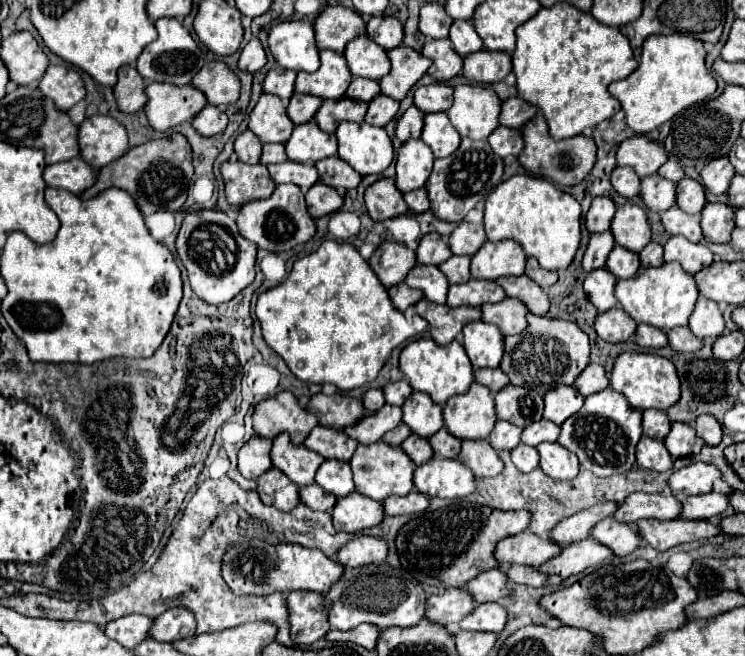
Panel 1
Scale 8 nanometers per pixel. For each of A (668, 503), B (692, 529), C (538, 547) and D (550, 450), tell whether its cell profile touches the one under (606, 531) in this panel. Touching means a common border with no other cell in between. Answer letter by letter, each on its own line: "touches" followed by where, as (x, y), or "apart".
A: touches (621, 521)
B: touches (638, 533)
C: apart
D: apart

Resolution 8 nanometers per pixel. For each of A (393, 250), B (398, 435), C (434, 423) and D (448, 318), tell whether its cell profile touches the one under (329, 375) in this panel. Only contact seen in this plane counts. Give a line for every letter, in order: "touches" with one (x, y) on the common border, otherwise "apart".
A: touches (379, 279)
B: apart
C: apart
D: touches (425, 319)

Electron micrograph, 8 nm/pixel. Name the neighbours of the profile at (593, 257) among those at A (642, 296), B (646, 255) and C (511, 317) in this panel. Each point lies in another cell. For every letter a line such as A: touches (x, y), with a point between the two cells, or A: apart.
A: apart
B: apart
C: apart

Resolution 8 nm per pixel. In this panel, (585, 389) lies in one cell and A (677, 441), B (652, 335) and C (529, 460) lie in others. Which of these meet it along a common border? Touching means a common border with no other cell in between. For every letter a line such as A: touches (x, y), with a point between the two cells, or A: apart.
A: apart
B: apart
C: apart

